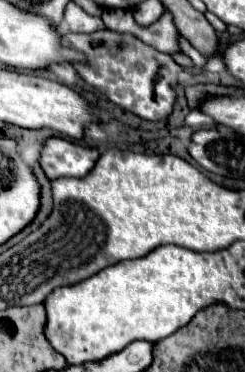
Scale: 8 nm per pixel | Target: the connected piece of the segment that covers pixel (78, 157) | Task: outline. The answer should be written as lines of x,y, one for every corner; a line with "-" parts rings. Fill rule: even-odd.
51,137
43,143
39,165
49,179
85,177
99,159
99,149
71,143
61,137

